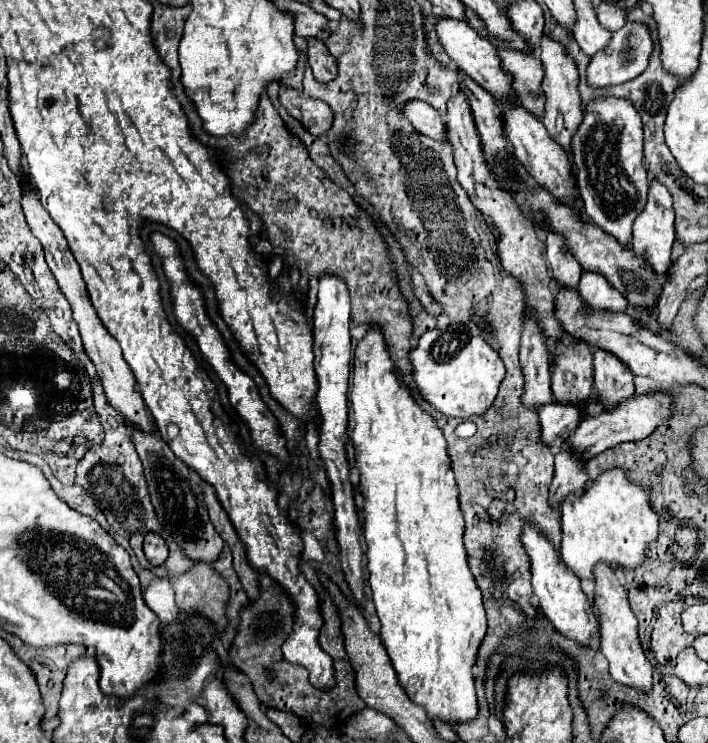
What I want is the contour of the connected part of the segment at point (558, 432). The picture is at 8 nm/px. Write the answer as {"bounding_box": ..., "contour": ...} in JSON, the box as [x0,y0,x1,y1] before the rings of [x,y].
{"bounding_box":[540,404,584,446],"contour":[[[548,404],[540,408],[542,422],[542,440],[546,444],[562,446],[572,430],[580,424],[584,416],[580,416],[580,408],[572,408],[572,404]]]}

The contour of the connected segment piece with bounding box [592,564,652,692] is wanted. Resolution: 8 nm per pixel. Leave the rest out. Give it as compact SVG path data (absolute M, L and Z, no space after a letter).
M596 564L596 580L594 580L594 598L592 606L600 616L600 652L610 664L610 676L626 686L634 686L642 692L652 688L652 664L644 656L644 650L638 640L638 622L628 606L628 598L624 586L620 584L616 572L608 568L608 564Z

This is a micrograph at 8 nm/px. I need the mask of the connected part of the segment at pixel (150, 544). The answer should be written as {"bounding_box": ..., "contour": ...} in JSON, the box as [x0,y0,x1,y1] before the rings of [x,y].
{"bounding_box":[144,532,168,566],"contour":[[[148,532],[148,536],[144,538],[144,554],[146,554],[150,564],[154,564],[154,566],[164,564],[166,558],[168,558],[168,544],[166,544],[166,540],[160,534],[154,534],[154,532],[150,534]]]}

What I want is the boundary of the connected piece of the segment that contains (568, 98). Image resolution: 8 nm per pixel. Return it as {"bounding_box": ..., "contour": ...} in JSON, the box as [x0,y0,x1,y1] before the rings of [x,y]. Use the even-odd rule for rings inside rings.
{"bounding_box":[540,34,582,156],"contour":[[[544,34],[540,40],[540,62],[544,68],[542,92],[546,96],[546,110],[540,120],[546,126],[552,140],[556,140],[572,156],[570,140],[582,122],[582,98],[578,92],[578,66],[574,58],[566,52],[566,48],[548,34]]]}

